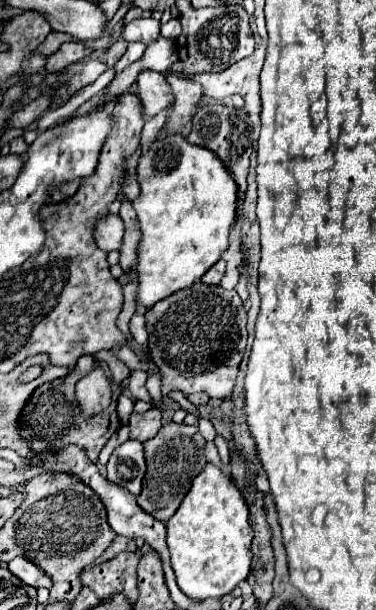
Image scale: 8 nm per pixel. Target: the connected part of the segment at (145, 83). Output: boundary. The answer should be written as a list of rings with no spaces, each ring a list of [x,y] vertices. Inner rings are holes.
[[[141,70],[141,74],[137,76],[137,86],[139,86],[137,96],[141,98],[145,116],[155,116],[163,108],[173,104],[173,94],[163,74],[155,70]]]

